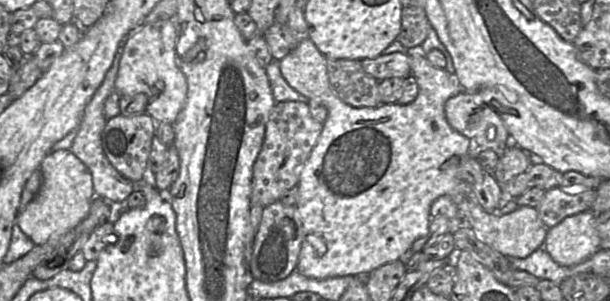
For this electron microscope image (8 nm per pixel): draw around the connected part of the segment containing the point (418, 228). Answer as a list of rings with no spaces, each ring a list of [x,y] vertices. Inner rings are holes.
[[[309,39],[299,42],[288,55],[279,61],[281,74],[287,83],[299,94],[309,98],[310,100],[321,103],[328,110],[328,116],[326,121],[323,123],[320,137],[316,145],[313,147],[308,160],[300,171],[299,182],[297,184],[299,198],[296,204],[296,209],[302,222],[303,241],[296,270],[306,277],[320,280],[344,276],[364,277],[383,265],[399,261],[400,257],[412,247],[416,240],[422,238],[428,233],[431,221],[431,205],[437,198],[444,195],[449,196],[456,204],[460,217],[462,217],[466,225],[471,227],[476,232],[478,238],[504,256],[524,258],[537,249],[542,248],[544,245],[548,228],[542,222],[537,208],[518,206],[516,210],[509,214],[499,215],[498,211],[488,213],[479,205],[474,196],[472,185],[460,178],[460,167],[470,156],[473,155],[473,151],[475,152],[475,146],[471,146],[471,142],[467,137],[461,135],[450,127],[445,115],[445,103],[448,99],[459,94],[462,91],[462,87],[460,84],[454,84],[451,81],[450,73],[446,71],[446,69],[439,69],[431,65],[426,58],[423,57],[423,52],[420,46],[407,49],[407,53],[410,56],[410,76],[413,76],[416,79],[419,88],[417,98],[412,103],[407,105],[398,105],[397,103],[380,104],[376,107],[363,108],[352,107],[338,98],[329,82],[326,58]]]

